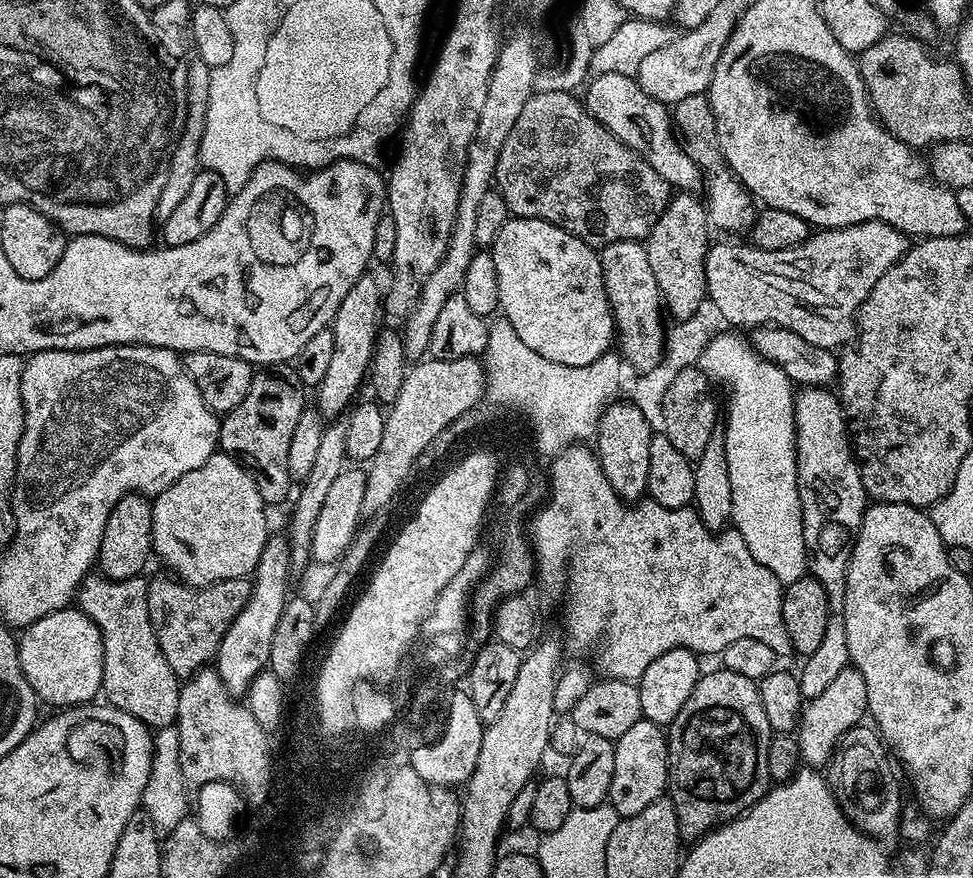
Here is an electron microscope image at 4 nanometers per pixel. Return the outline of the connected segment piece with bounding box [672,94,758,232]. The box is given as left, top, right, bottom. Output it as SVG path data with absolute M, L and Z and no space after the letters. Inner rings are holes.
M706 94L690 95L672 108L673 129L683 150L700 168L704 187L704 205L708 211L709 223L728 232L749 231L758 212L754 198L740 180L733 174L718 143L717 127L713 110Z

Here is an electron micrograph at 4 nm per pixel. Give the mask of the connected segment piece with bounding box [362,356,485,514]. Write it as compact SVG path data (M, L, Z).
M463 356L453 360L424 358L407 369L402 382L402 390L398 390L398 398L387 405L384 425L382 426L382 442L378 450L366 464L366 492L362 498L363 511L368 514L387 509L388 503L400 492L404 483L409 483L420 455L428 452L428 444L436 438L443 428L450 427L456 418L464 413L471 413L485 395L485 365L475 356Z

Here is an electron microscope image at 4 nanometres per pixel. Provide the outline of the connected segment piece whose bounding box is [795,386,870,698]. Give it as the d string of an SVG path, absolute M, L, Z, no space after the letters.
M808 386L801 389L796 396L795 422L798 490L808 551L808 572L828 595L826 635L814 654L803 657L801 664L804 665L798 671L800 692L805 698L811 698L822 694L828 683L850 664L844 617L848 563L860 533L864 509L868 507L870 499L863 488L859 461L854 455L839 397L825 388Z

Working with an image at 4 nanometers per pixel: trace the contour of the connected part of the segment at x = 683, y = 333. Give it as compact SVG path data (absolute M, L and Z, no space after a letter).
M705 297L698 310L688 319L677 321L669 327L665 335L665 353L663 360L652 370L645 373L637 373L631 365L623 363L620 368L619 393L632 404L638 406L643 418L652 428L653 433L662 434L666 428L663 419L662 402L666 396L666 391L674 379L681 373L682 369L697 365L702 354L702 350L711 342L714 337L725 331L726 319L722 316L722 310L715 305L714 300Z

